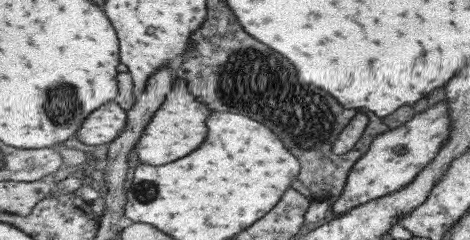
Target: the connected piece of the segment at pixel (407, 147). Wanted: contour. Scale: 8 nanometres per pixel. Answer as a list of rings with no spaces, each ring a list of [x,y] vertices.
[[[445,99],[441,103],[416,113],[412,119],[404,122],[376,139],[372,139],[368,150],[351,167],[344,182],[344,191],[331,203],[329,210],[332,214],[341,215],[349,210],[368,203],[373,199],[391,194],[409,184],[416,174],[434,159],[438,150],[445,143],[450,131]]]

